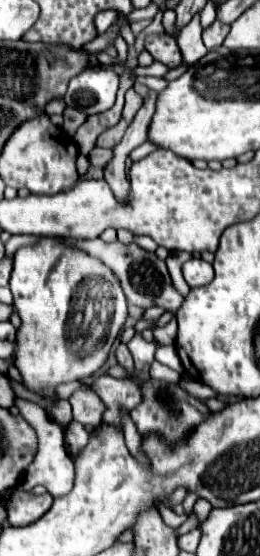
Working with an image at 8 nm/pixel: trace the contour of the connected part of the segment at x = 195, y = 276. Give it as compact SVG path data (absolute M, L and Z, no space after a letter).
M192 258L184 264L184 278L188 282L190 288L194 286L206 286L212 282L214 278L214 270L212 270L212 264L204 262L202 258Z

